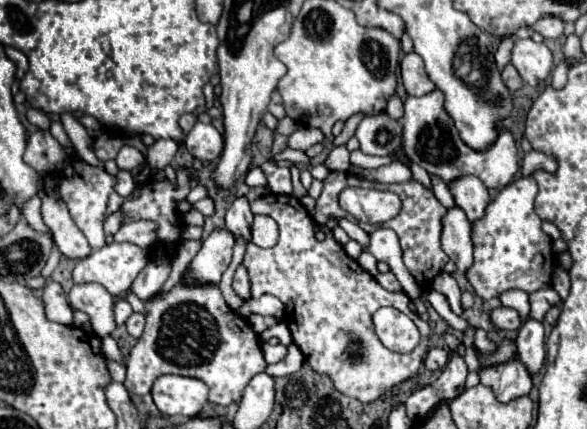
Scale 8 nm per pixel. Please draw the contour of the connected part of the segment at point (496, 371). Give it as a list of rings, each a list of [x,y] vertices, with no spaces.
[[[474,327],[466,329],[464,345],[466,345],[464,361],[466,361],[468,371],[476,371],[480,375],[480,383],[490,387],[494,391],[494,395],[498,397],[498,401],[510,403],[512,399],[518,399],[518,397],[524,397],[530,393],[532,379],[518,359],[490,367],[490,369],[484,369],[478,363],[474,347],[472,347],[474,345]]]

